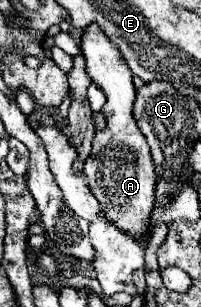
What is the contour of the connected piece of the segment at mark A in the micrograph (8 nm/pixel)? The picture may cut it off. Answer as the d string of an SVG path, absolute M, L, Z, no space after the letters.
M91 24L91 28L83 30L81 54L87 64L87 74L107 96L107 102L101 110L107 118L107 128L103 132L97 132L93 138L93 150L83 170L87 176L87 184L91 184L91 192L99 200L103 216L107 216L107 220L113 220L113 224L119 230L125 230L129 236L145 240L145 234L151 226L157 174L147 140L133 118L133 102L137 96L133 74L119 48L115 48L115 44L107 40L105 32L97 24Z

